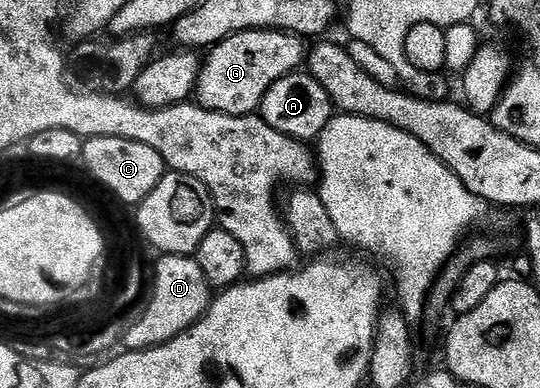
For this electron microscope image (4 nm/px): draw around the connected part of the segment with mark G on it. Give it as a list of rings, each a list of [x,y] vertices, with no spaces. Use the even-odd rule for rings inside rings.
[[[271,27],[262,31],[240,31],[227,37],[222,43],[216,43],[215,46],[208,48],[204,56],[195,92],[196,102],[209,111],[218,111],[228,115],[254,114],[260,108],[263,97],[267,97],[267,89],[271,89],[271,85],[275,85],[279,77],[287,77],[306,62],[307,47],[301,43],[304,42],[290,31]]]

